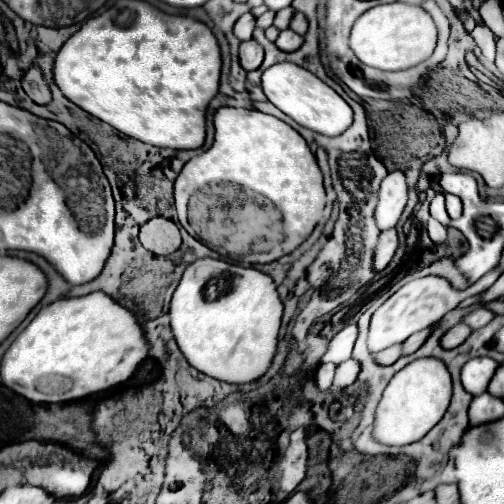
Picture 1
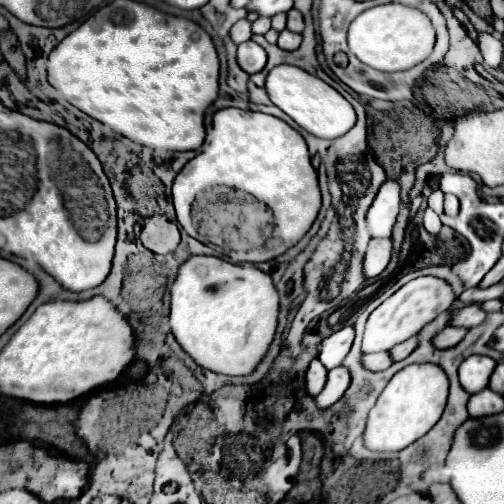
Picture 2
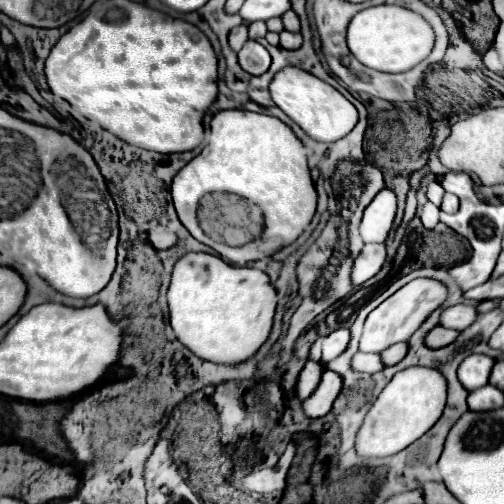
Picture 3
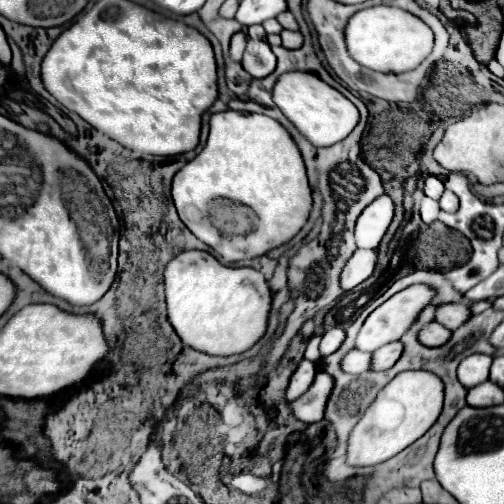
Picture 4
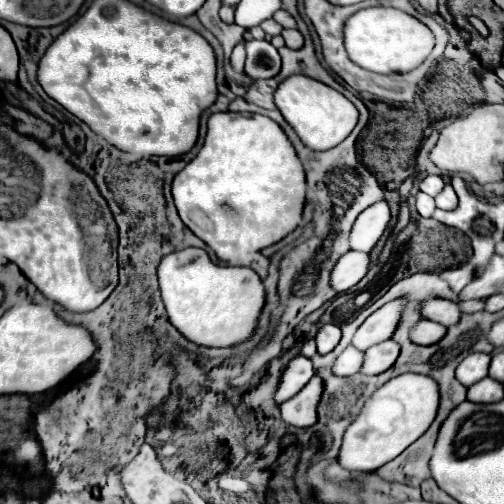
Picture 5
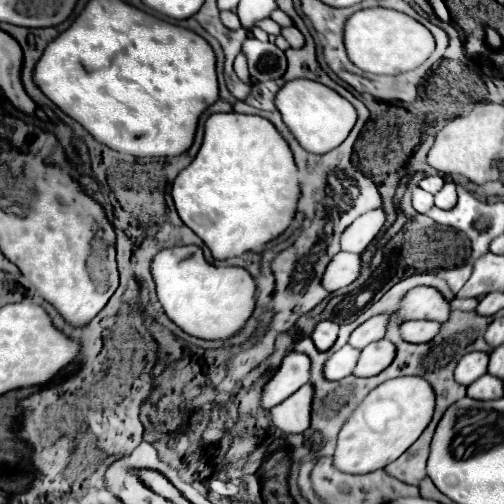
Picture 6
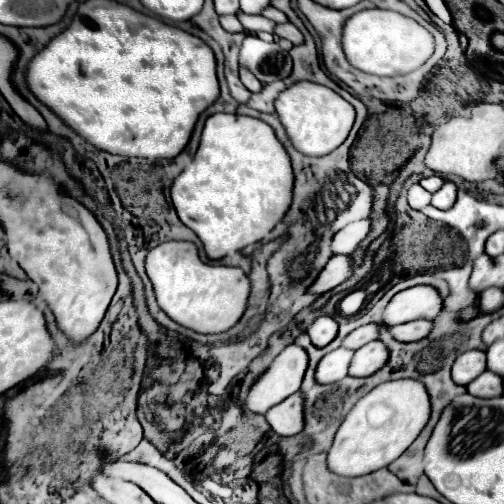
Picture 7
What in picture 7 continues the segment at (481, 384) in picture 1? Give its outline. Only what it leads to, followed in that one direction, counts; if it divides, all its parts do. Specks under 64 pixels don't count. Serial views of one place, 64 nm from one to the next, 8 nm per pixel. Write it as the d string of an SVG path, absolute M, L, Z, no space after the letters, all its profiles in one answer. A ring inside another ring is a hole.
M468 350L456 358L452 366L452 380L456 384L468 386L484 370L486 370L486 354L482 350Z

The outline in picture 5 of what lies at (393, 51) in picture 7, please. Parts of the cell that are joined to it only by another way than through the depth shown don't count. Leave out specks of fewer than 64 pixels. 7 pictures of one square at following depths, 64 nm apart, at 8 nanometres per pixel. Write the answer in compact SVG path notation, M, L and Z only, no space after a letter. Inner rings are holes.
M364 8L352 14L344 26L344 42L348 56L364 70L378 74L410 72L418 68L434 48L434 34L420 20L394 8Z

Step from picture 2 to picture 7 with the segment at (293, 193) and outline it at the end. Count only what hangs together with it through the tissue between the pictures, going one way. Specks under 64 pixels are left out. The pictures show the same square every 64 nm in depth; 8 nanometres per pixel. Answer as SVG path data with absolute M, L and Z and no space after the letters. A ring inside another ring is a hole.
M214 114L206 120L192 162L170 188L178 218L196 232L212 260L264 240L282 224L290 196L292 166L274 130L262 120L240 114Z

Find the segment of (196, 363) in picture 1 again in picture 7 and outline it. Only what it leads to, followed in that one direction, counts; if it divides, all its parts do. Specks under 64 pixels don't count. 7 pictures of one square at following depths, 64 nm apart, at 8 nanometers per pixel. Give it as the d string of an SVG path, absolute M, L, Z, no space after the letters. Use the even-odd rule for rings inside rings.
M168 240L152 248L146 256L146 274L154 286L158 306L178 324L202 334L226 332L244 314L250 280L240 268L210 266L198 258L192 242Z

